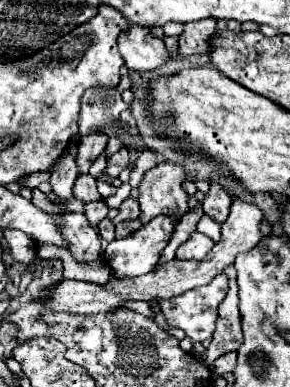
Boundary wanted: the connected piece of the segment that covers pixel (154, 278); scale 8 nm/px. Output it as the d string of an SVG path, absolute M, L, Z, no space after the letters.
M239 199L233 201L231 205L231 213L227 217L227 221L221 225L221 239L219 243L209 251L209 255L203 261L167 261L163 265L159 265L155 271L135 277L135 279L115 279L111 277L111 281L107 283L107 287L103 285L95 285L95 283L85 283L85 281L59 281L57 285L47 289L47 297L43 299L43 305L49 307L49 311L65 311L65 313L79 313L79 315L93 315L93 313L107 313L113 311L115 307L121 305L121 301L127 299L141 299L141 301L151 301L151 299L169 299L175 295L181 295L189 289L207 285L209 281L213 281L219 273L223 273L225 267L233 265L237 255L251 251L253 247L257 247L257 241L263 239L261 231L259 231L259 223L263 219L263 213L249 203L243 203Z

